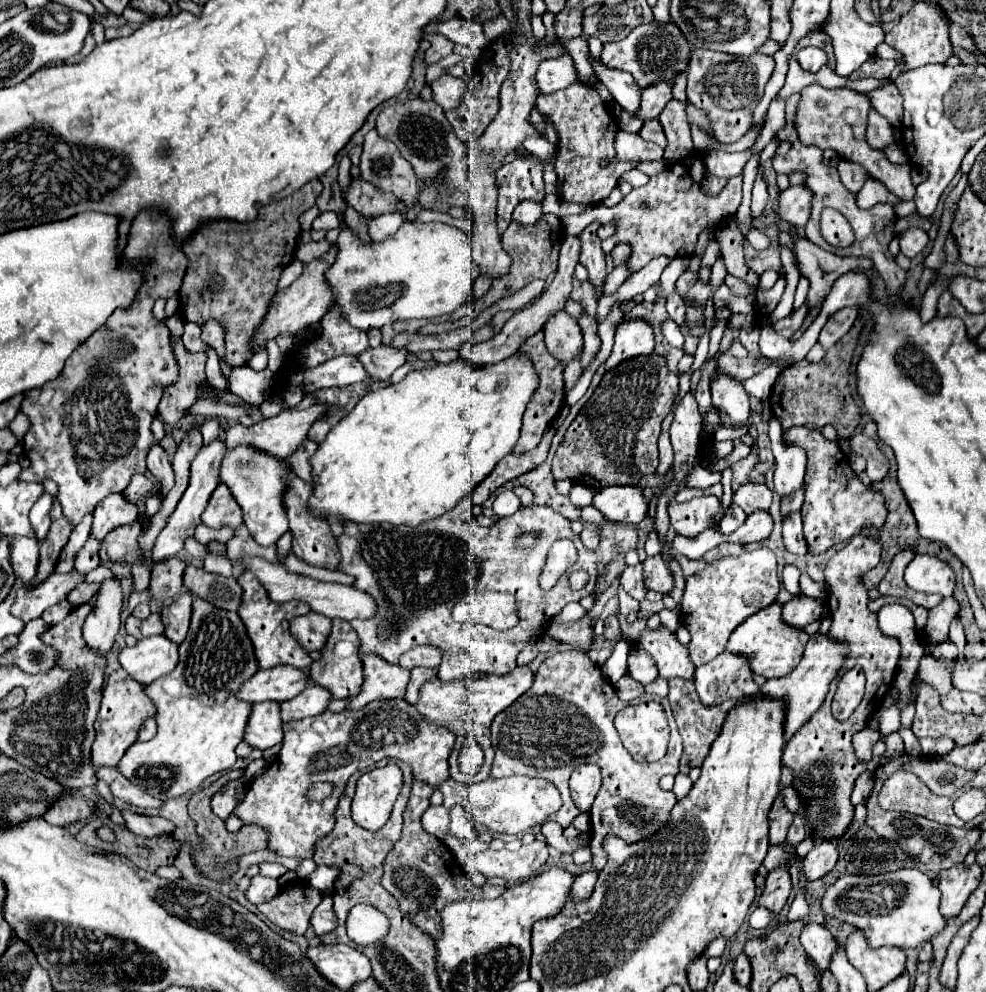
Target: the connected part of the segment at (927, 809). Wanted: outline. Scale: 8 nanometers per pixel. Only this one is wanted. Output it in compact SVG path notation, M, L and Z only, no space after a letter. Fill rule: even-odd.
M898 771L884 781L878 803L886 811L908 811L946 825L970 825L962 819L956 819L956 815L952 813L952 805L958 795L960 793L940 797L932 793L914 773Z

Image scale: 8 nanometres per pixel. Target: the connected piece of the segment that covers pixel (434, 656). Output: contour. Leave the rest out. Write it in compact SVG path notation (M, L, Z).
M416 645L400 657L400 665L406 669L414 667L438 667L442 659L442 649L434 645Z

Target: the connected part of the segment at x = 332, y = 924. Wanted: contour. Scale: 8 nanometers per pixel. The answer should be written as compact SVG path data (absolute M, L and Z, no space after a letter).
M330 894L322 897L322 903L314 909L310 919L316 935L326 935L337 927L337 918L333 910L333 900Z

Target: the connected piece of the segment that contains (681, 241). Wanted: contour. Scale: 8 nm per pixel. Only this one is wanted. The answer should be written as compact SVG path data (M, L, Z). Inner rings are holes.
M688 155L676 161L670 169L650 177L650 181L644 187L632 189L628 195L622 197L618 205L606 207L604 203L598 203L596 207L586 207L586 211L580 215L564 217L562 219L564 231L568 235L578 235L592 221L614 223L616 233L606 241L602 241L601 247L606 255L616 245L622 243L628 243L632 247L632 255L628 261L628 275L634 275L658 255L668 255L670 259L692 255L698 235L712 223L722 223L730 219L736 213L742 199L742 175L730 177L718 195L708 195L702 189L704 177L706 177L704 159L698 155ZM642 203L646 203L648 209L642 209Z

